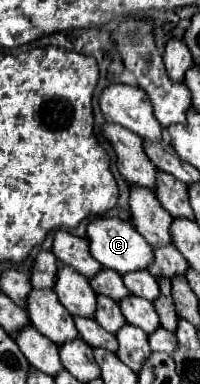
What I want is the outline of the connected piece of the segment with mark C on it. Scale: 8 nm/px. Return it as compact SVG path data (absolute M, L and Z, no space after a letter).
M109 216L93 218L87 224L87 240L91 256L97 262L101 262L103 268L111 268L119 274L127 274L131 270L145 270L149 262L153 262L153 246L127 220L109 218Z

